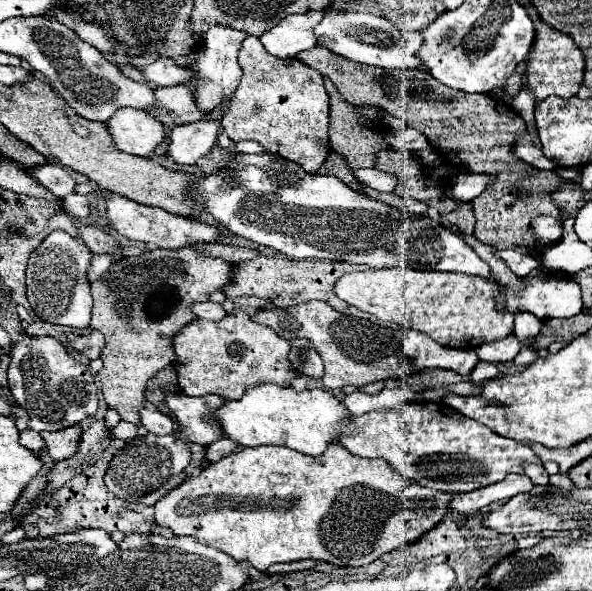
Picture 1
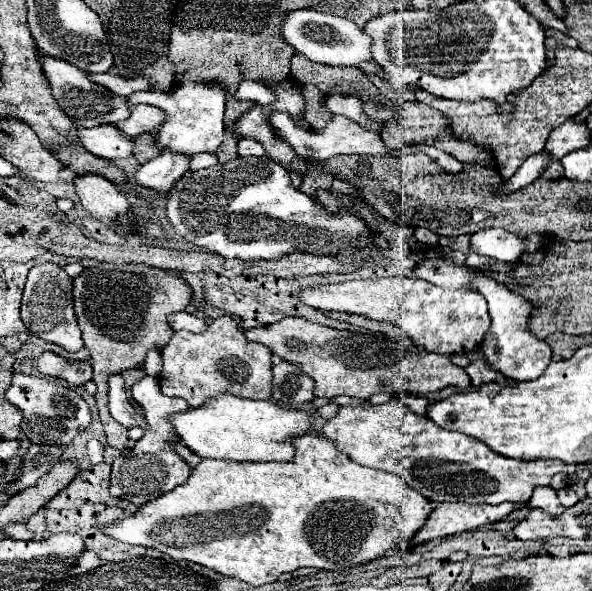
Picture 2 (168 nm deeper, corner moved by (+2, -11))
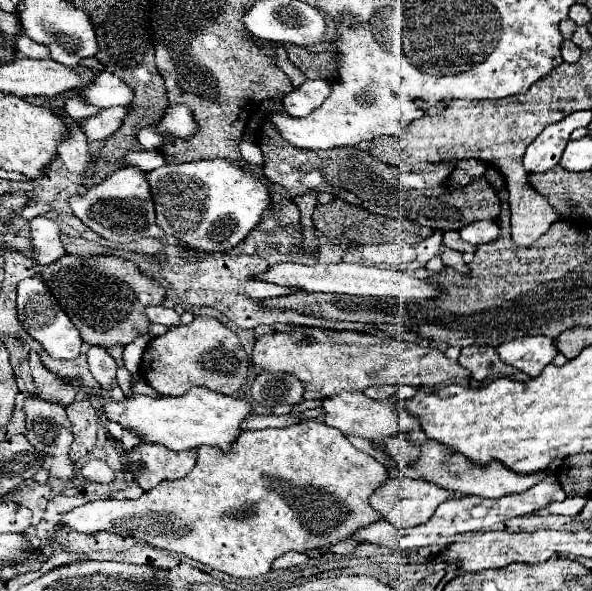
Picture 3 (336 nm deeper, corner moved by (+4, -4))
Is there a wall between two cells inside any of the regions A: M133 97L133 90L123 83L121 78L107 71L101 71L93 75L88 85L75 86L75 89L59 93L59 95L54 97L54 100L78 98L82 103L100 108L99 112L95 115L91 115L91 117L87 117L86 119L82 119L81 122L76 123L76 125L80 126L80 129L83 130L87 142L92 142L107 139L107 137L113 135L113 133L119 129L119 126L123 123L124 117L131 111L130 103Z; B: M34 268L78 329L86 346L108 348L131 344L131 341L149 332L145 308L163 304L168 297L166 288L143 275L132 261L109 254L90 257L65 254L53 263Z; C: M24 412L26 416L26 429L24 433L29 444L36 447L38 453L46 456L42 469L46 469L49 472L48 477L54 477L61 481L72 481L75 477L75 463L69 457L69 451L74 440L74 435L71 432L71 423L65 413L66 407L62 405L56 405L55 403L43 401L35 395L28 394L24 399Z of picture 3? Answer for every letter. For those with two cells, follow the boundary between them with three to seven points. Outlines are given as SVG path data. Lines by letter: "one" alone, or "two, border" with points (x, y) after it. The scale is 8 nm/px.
A: two, border (129, 106), (110, 105), (100, 108)
B: one
C: one

